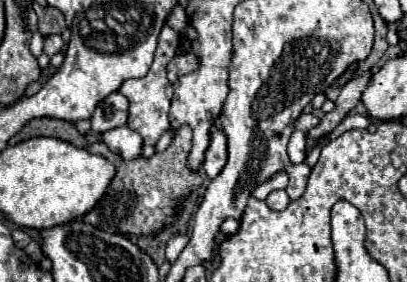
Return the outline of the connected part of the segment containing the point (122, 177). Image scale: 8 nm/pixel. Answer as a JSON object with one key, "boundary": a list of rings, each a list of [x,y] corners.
{"boundary":[[[184,124],[178,128],[172,144],[150,158],[136,158],[136,160],[122,160],[104,144],[94,142],[88,146],[88,152],[100,154],[106,160],[110,160],[116,166],[116,178],[110,184],[110,190],[106,196],[96,204],[92,212],[88,212],[82,220],[86,224],[92,224],[100,230],[114,232],[114,234],[136,234],[136,236],[148,236],[158,234],[180,218],[184,210],[184,202],[192,192],[196,192],[202,186],[202,176],[188,166],[188,154],[192,148],[192,132],[190,126]]]}

